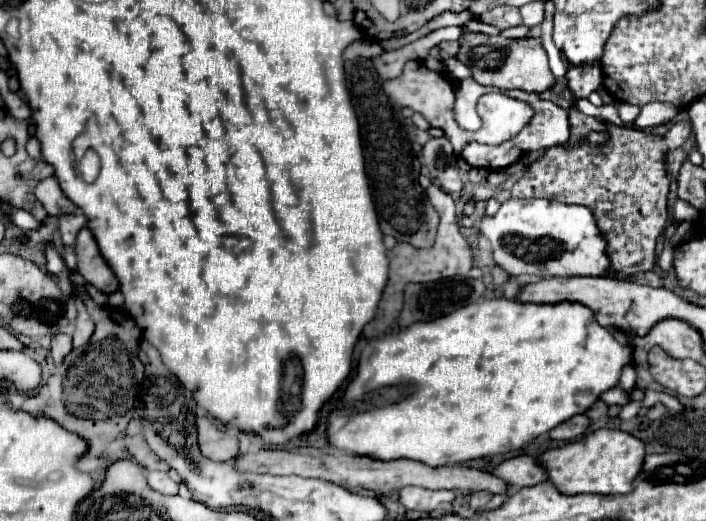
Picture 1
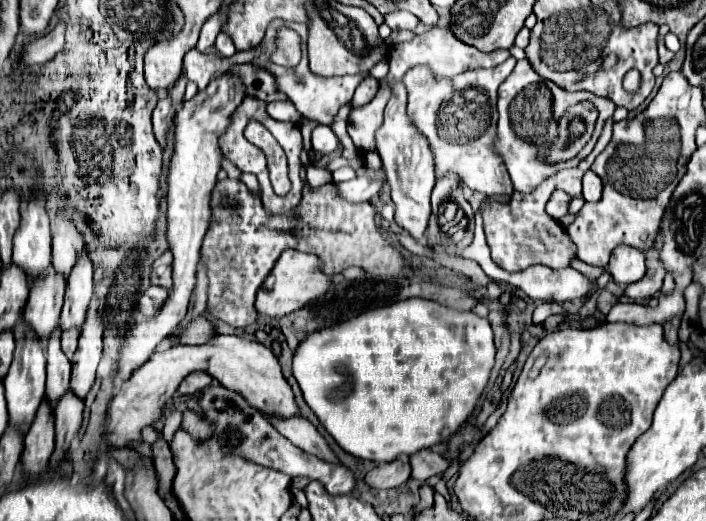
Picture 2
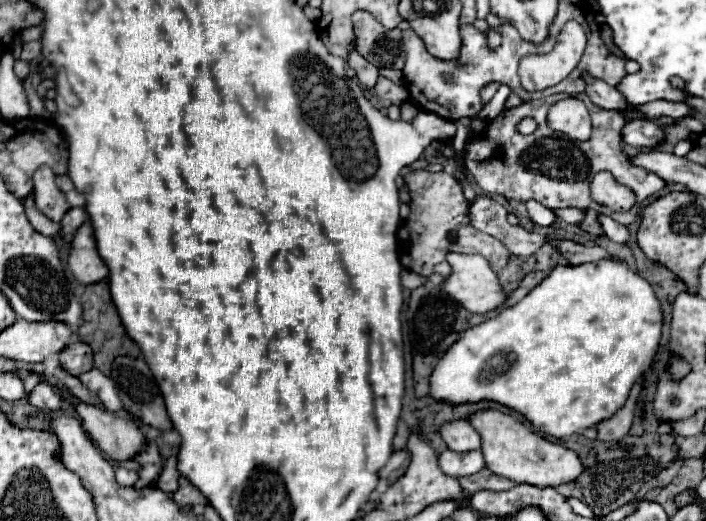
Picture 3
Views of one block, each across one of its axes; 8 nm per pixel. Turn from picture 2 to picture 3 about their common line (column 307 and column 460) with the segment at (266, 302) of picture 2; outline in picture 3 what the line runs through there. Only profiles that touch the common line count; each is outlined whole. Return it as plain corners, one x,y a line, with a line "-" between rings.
450,252
450,254
446,254
446,260
450,262
452,272
450,272
450,276
444,278
442,290
446,290
446,294
450,294
450,298
458,298
458,302
462,302
462,306
466,306
466,310
470,310
474,314
486,314
504,302
506,294
502,292
498,276
490,268
490,264
484,256

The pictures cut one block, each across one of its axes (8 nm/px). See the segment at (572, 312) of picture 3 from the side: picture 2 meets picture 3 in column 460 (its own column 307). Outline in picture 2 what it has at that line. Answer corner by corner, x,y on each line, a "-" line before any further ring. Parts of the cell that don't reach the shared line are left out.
410,298
310,334
294,352
292,372
306,404
342,450
364,460
390,462
398,454
432,448
466,422
486,388
494,354
494,332
488,318
480,318
472,310
454,310
432,300

